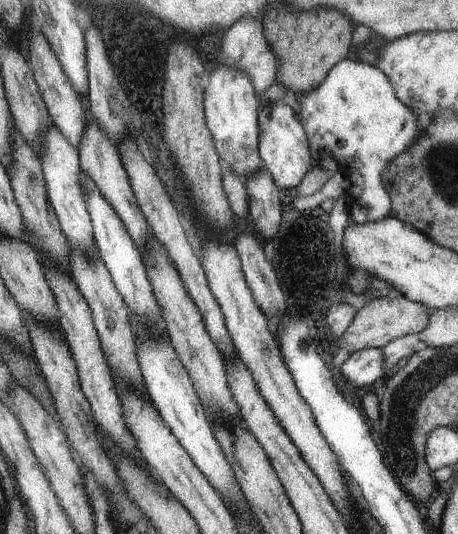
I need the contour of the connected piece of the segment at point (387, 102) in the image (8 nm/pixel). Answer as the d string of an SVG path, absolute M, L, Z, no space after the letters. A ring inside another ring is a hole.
M356 58L341 60L318 88L296 97L309 135L313 165L322 152L330 152L338 161L339 172L350 182L342 198L350 218L358 224L385 219L393 210L393 199L382 176L390 160L412 147L420 135L412 108L398 98L392 81L381 69Z

